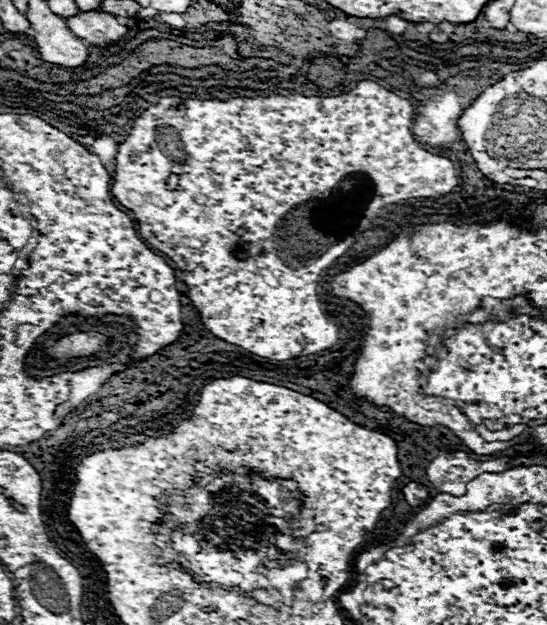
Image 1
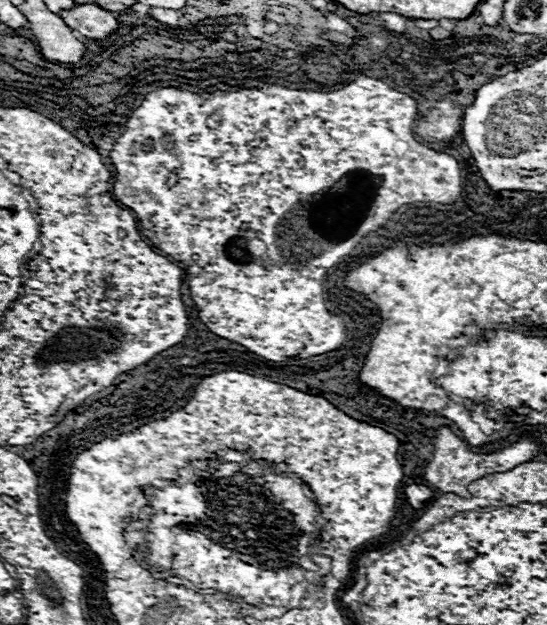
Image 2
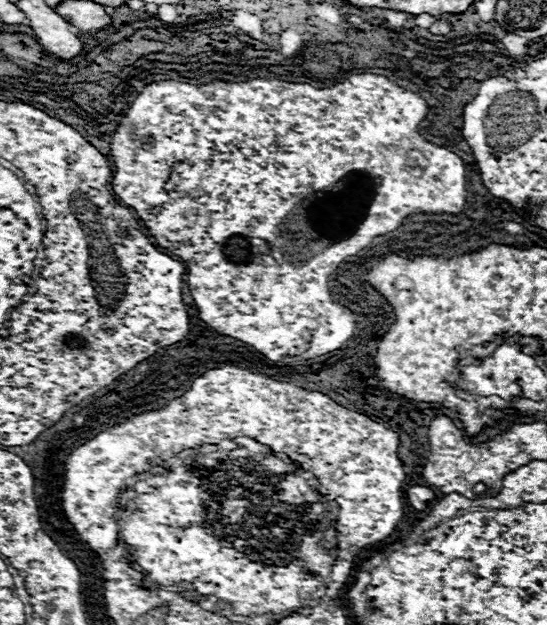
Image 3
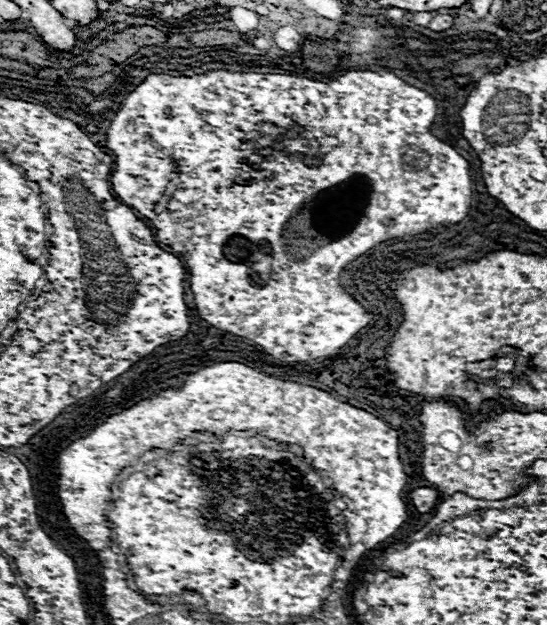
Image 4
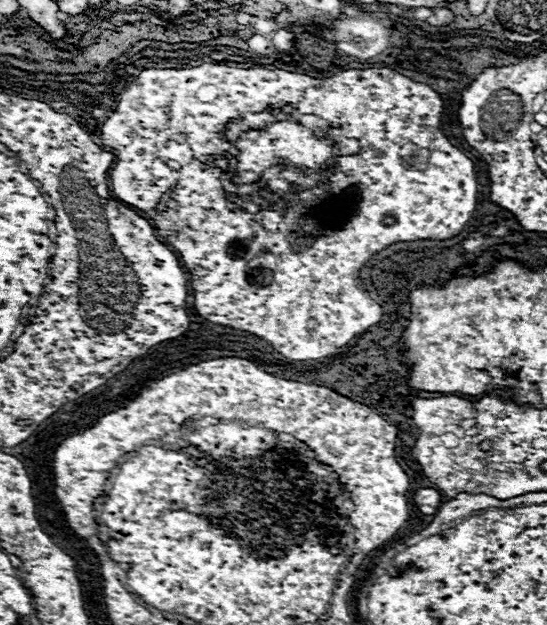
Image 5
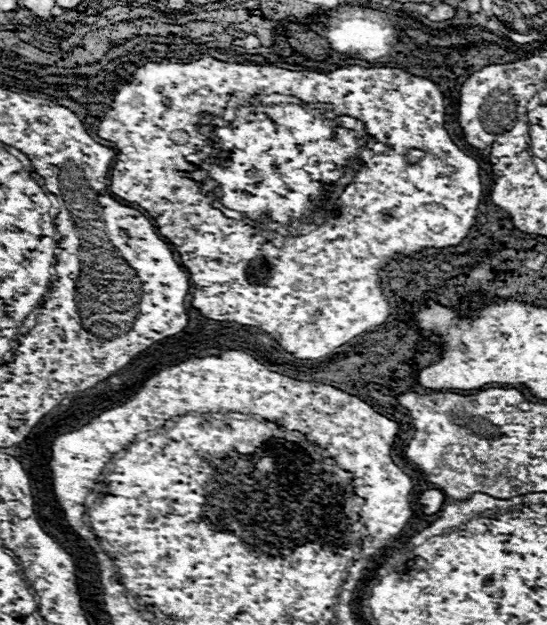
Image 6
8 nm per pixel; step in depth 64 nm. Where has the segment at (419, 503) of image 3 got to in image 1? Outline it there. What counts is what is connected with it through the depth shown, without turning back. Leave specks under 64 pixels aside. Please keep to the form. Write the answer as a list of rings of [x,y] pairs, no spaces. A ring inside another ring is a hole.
[[[410,482],[410,484],[406,484],[402,488],[402,494],[404,494],[404,498],[406,498],[408,504],[418,506],[418,504],[422,504],[428,498],[428,488],[422,486],[422,484],[418,484],[418,482]]]

